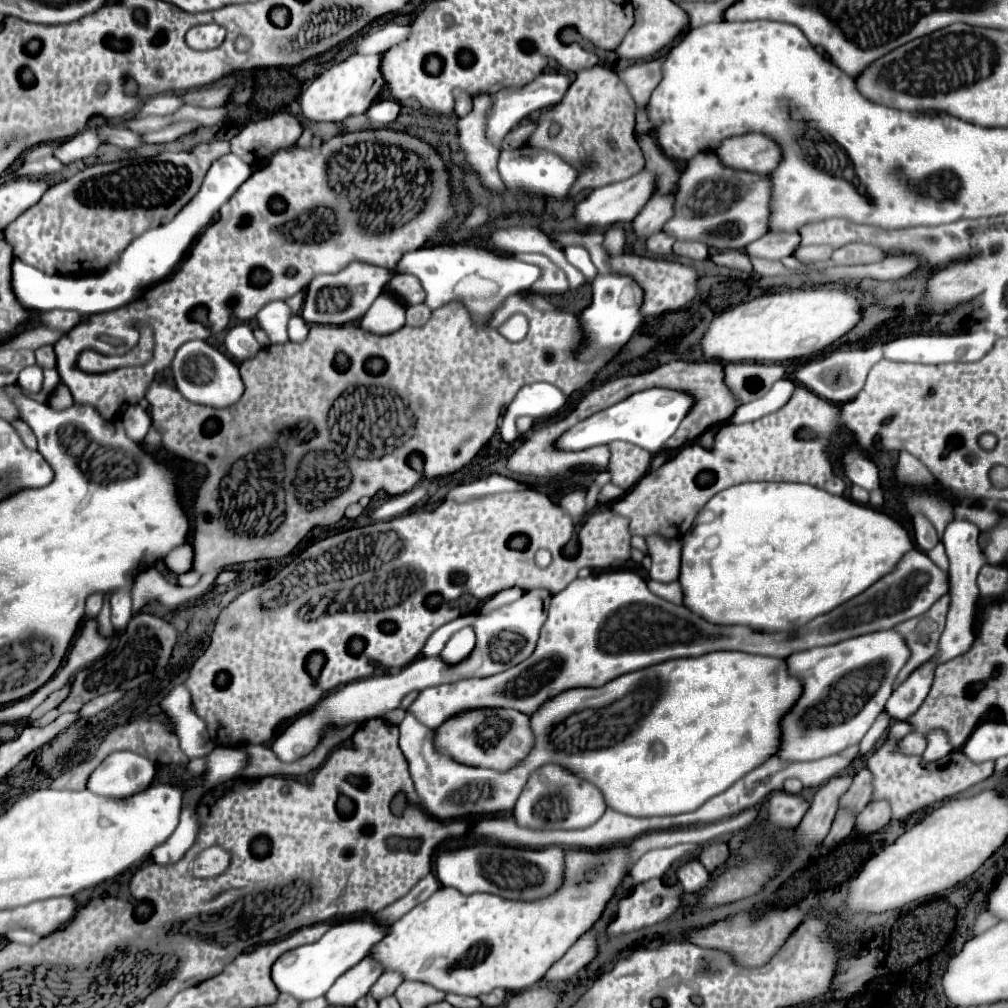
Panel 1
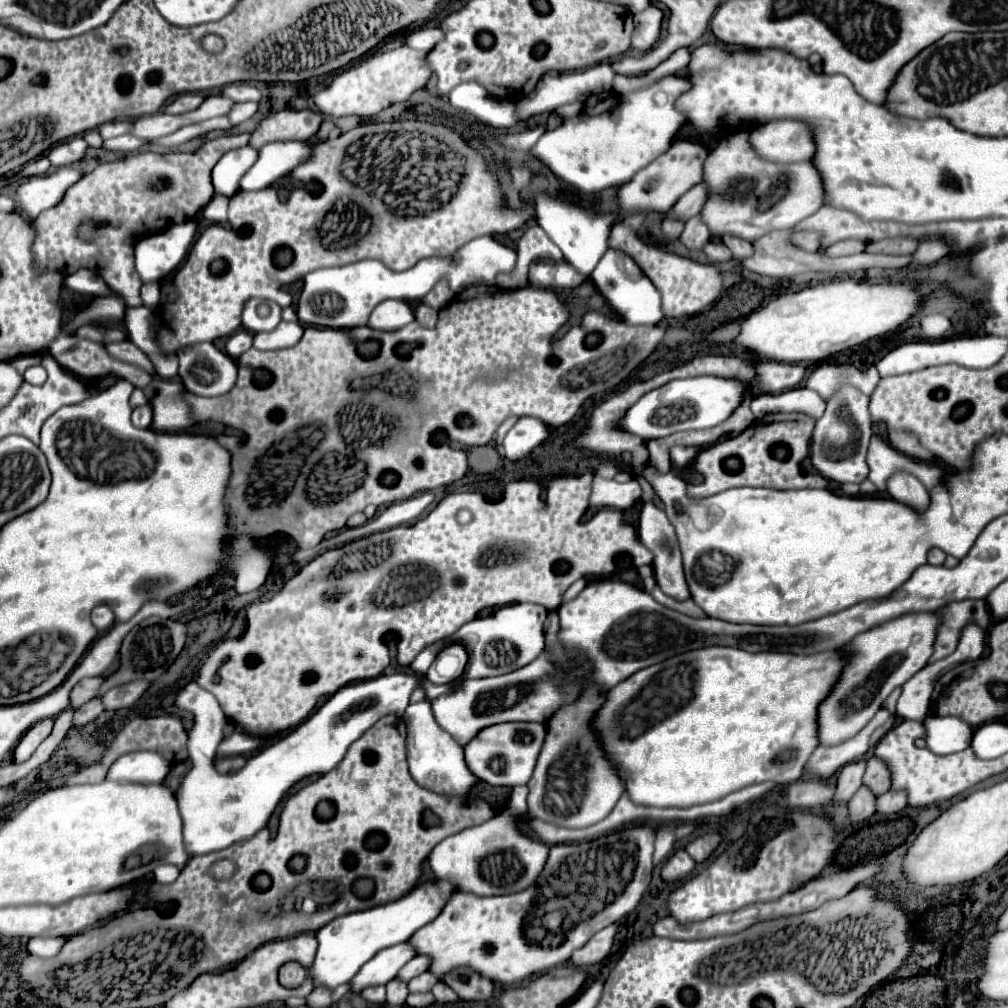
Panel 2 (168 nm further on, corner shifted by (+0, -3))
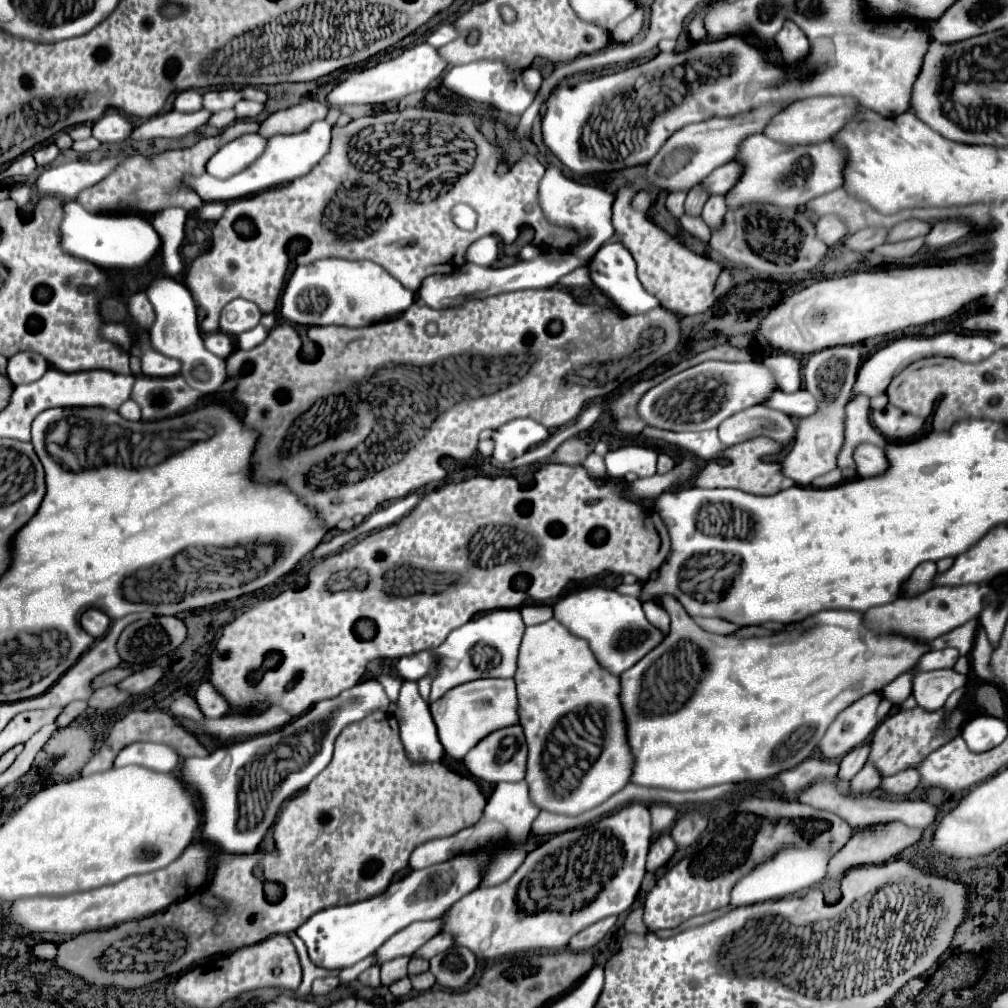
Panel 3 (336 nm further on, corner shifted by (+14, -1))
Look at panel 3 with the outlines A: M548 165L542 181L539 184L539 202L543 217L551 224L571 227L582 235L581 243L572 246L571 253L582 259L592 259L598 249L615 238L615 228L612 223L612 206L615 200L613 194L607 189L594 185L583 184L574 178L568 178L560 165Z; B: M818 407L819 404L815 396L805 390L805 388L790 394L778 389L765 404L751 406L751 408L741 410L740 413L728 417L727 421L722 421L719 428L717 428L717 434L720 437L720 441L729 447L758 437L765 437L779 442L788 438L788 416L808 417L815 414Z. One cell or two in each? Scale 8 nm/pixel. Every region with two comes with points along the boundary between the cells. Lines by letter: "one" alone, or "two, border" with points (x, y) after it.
A: one
B: two, border (764, 405), (777, 408), (789, 415)

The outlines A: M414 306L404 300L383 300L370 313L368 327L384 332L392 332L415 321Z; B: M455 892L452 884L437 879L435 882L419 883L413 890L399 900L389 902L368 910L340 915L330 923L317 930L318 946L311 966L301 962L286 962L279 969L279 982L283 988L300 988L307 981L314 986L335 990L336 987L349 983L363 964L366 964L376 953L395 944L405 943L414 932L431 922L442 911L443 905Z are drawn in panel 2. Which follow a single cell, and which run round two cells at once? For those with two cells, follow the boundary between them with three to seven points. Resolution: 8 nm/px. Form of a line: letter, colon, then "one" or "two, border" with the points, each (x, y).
A: one
B: one

